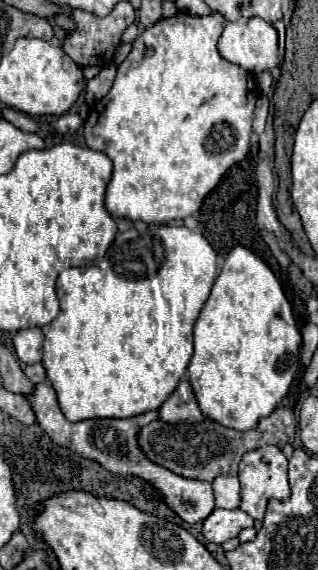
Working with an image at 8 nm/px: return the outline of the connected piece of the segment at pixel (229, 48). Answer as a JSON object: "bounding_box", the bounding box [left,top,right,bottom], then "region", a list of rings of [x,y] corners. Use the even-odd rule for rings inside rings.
{"bounding_box":[218,18,280,74],"region":[[[240,18],[236,22],[226,22],[224,32],[218,40],[218,52],[224,60],[238,64],[252,74],[262,70],[272,70],[280,64],[278,34],[274,26],[264,22],[262,18]]]}

